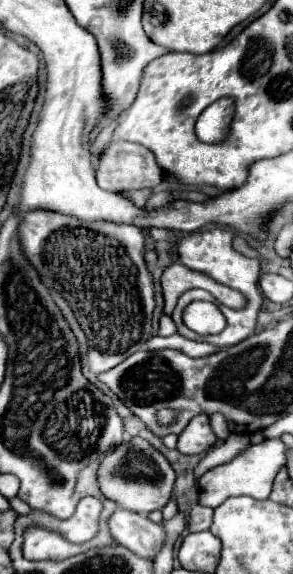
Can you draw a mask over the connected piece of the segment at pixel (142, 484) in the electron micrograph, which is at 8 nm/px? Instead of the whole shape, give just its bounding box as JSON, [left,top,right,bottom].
[98,440,176,514]

